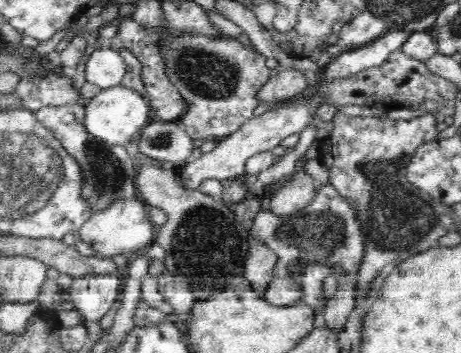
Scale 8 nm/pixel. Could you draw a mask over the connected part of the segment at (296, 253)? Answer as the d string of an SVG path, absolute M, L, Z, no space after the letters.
M330 183L316 187L314 200L293 214L278 216L265 204L255 216L249 233L279 255L275 275L287 279L292 277L304 293L300 300L313 308L321 307L326 300L322 295L322 284L330 274L334 274L334 266L341 266L341 270L350 277L358 275L366 250L354 207L350 207L350 203Z

